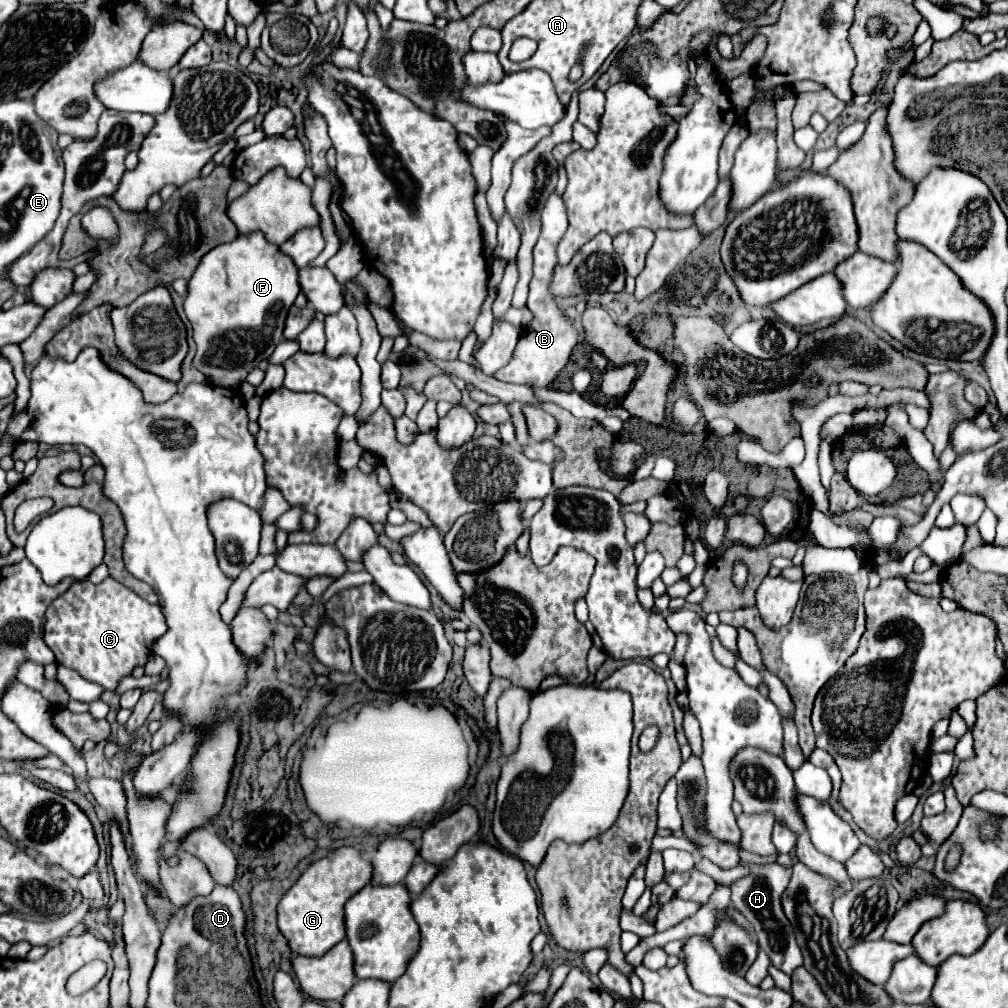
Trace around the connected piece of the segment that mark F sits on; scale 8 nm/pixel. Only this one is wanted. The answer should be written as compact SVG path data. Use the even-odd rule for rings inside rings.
M242 234L236 240L210 250L200 260L196 274L192 274L192 278L188 280L188 294L184 300L184 312L192 324L192 338L196 342L196 356L192 360L192 366L200 370L212 384L238 388L240 382L244 382L246 374L256 368L256 358L258 364L270 358L274 348L282 340L284 320L298 292L298 268L294 266L292 258L272 246L264 238L264 234Z

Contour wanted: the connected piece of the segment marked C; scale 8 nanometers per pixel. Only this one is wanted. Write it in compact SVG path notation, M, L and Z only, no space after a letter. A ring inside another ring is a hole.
M106 578L100 584L84 580L74 582L68 592L48 606L44 642L54 652L58 664L76 670L88 682L116 690L124 676L148 662L152 644L166 630L168 626L158 604L144 602L144 598L114 578Z

